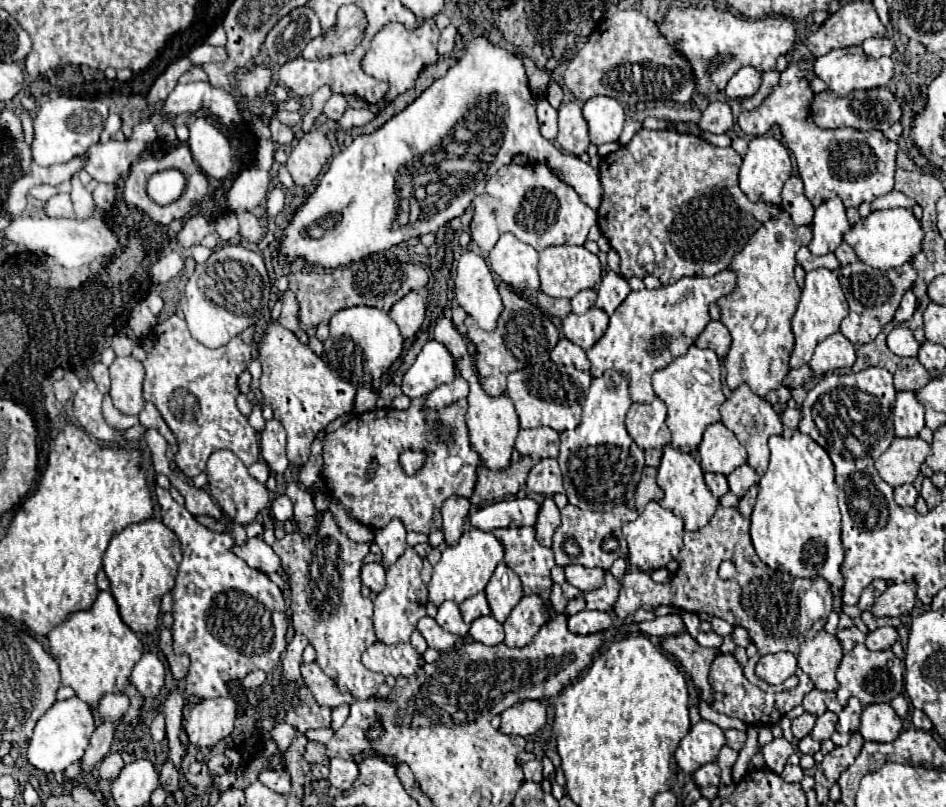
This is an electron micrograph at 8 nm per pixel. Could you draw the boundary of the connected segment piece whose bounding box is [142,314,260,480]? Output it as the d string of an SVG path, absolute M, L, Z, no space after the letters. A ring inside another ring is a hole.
M174 314L152 328L152 332L142 340L142 348L148 352L148 358L142 362L146 368L144 400L158 408L176 436L176 464L186 478L192 480L204 472L208 456L222 448L232 450L246 466L258 461L258 433L236 408L236 396L240 394L236 384L238 372L244 372L252 360L248 344L236 336L226 346L210 350L198 344L190 336L186 320Z

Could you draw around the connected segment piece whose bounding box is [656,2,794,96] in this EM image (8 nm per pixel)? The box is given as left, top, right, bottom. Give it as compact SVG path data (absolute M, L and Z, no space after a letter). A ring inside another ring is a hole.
M672 4L656 20L660 34L676 46L676 50L690 62L696 78L696 94L718 94L728 80L742 68L754 66L760 72L776 68L776 58L794 46L794 26L786 18L740 18L716 4L696 8L692 4Z

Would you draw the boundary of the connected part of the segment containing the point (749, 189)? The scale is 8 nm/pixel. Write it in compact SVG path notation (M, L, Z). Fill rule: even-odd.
M758 136L750 140L748 152L744 154L744 162L740 166L740 188L742 192L754 200L754 202L766 202L766 204L780 204L780 192L782 184L790 178L792 164L790 164L790 154L788 148L778 142L772 136Z

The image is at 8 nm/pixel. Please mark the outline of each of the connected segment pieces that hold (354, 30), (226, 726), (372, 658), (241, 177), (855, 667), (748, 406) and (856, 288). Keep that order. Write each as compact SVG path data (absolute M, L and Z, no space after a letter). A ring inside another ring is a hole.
M342 6L338 10L336 28L326 36L318 36L310 40L302 56L314 60L314 58L324 58L338 52L350 52L362 40L364 28L366 28L366 18L362 10L356 6Z
M210 698L190 708L182 720L188 740L198 748L212 748L218 740L230 736L236 718L232 698Z
M374 642L366 652L362 654L362 664L374 672L380 672L384 676L410 676L418 672L422 656L418 650L406 642L406 644L382 644Z
M242 168L228 192L226 206L230 212L250 212L266 200L268 180L266 172L256 172L252 168Z
M856 644L852 652L844 654L838 670L836 670L836 680L838 680L838 702L844 706L850 696L856 696L864 706L874 704L874 702L890 702L894 696L904 692L904 668L902 660L892 654L892 650L878 650L872 652L864 644Z
M740 384L736 390L732 390L732 396L720 404L720 416L722 416L722 424L728 430L732 430L738 442L748 450L748 464L758 474L764 474L768 466L768 458L770 458L768 438L772 434L782 434L782 422L780 422L780 416L774 412L774 408L764 398L756 396L748 388L748 384Z
M858 260L854 264L840 266L838 280L840 280L846 300L850 304L850 314L842 320L840 332L852 344L858 346L858 344L872 342L882 332L882 328L894 318L894 312L896 312L902 296L906 294L906 290L912 288L912 284L916 280L916 268L912 266L912 262L906 262L898 268L890 268L890 270L882 272L882 270L870 268L868 264Z

